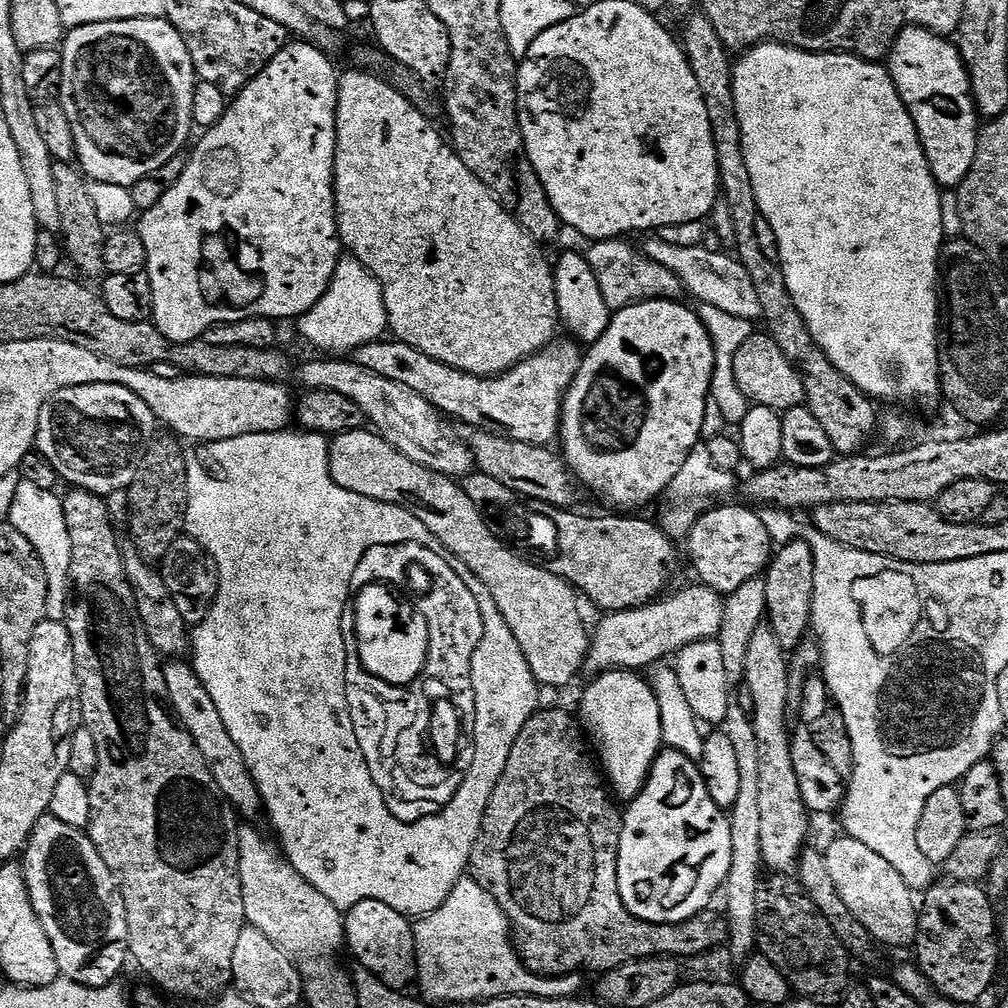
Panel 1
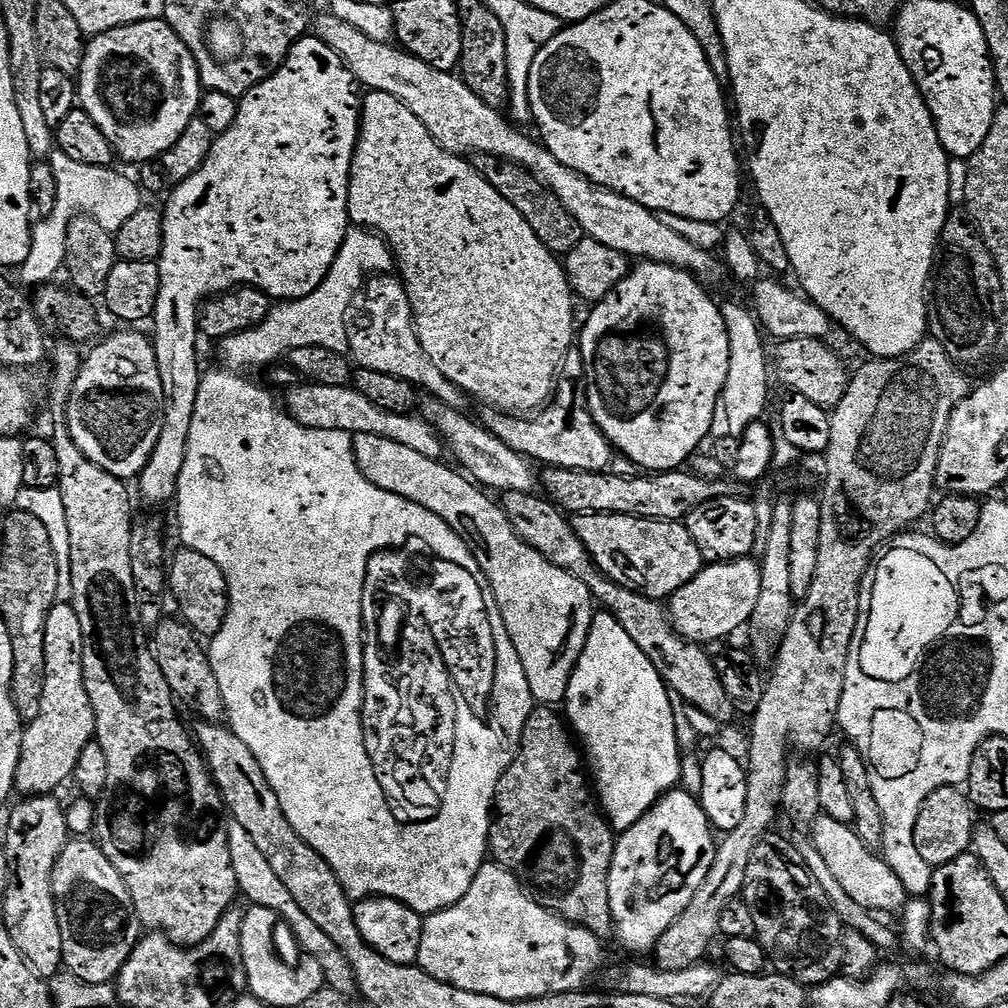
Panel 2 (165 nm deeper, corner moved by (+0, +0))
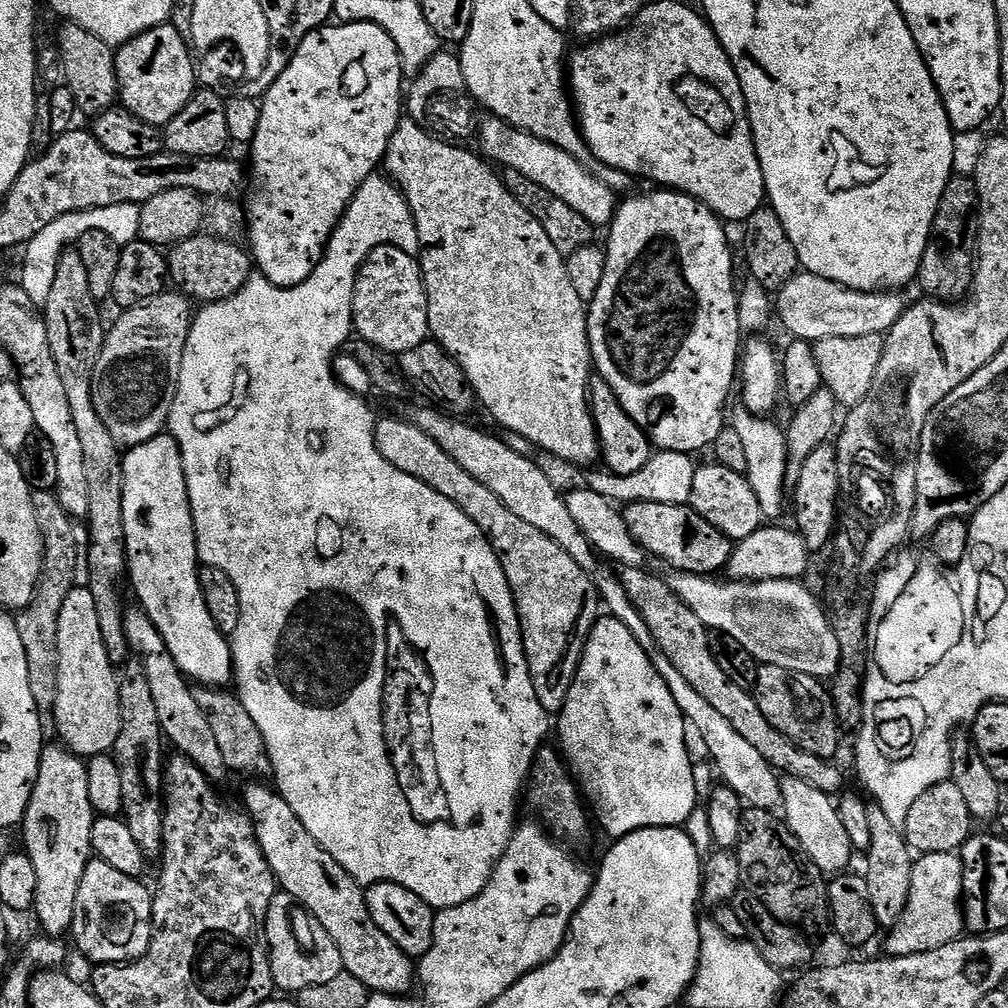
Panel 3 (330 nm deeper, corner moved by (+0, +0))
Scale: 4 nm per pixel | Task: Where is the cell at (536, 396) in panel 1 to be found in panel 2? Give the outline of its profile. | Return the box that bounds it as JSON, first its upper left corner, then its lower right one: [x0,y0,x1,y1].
[482,346,614,472]

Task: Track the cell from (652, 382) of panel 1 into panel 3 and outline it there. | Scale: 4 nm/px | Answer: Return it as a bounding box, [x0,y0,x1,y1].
[587,190,742,454]

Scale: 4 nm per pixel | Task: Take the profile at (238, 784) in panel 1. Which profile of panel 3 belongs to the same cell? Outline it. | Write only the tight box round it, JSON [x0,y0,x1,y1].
[242,782,418,996]

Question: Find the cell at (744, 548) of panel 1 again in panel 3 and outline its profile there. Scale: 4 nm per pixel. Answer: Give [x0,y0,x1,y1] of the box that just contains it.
[688,462,764,542]

